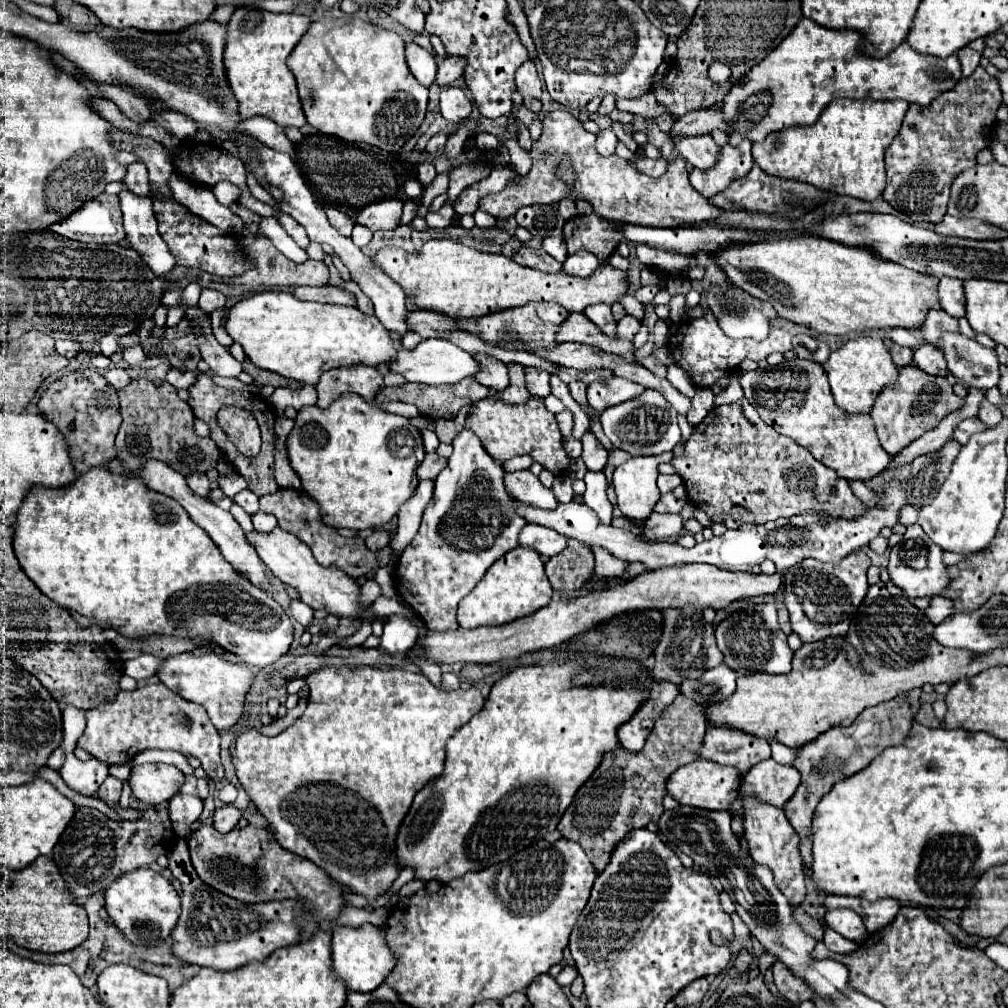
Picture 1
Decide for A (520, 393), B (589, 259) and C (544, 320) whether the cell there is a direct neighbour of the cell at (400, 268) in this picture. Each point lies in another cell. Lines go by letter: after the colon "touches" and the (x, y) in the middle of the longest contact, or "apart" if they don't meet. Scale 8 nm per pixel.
A: apart
B: touches (581, 276)
C: touches (491, 312)

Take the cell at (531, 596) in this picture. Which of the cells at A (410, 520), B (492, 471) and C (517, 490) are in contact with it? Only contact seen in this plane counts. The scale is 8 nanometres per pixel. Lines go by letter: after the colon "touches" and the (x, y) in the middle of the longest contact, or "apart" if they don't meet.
A: apart
B: touches (478, 582)
C: apart

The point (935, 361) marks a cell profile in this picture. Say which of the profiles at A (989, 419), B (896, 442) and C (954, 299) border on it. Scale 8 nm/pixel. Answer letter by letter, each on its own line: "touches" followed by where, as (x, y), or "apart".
A: apart
B: touches (927, 372)
C: apart

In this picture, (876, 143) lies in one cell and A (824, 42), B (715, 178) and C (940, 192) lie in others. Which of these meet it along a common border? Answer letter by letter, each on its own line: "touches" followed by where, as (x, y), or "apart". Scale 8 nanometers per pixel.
A: touches (826, 106)
B: touches (751, 152)
C: touches (889, 146)

